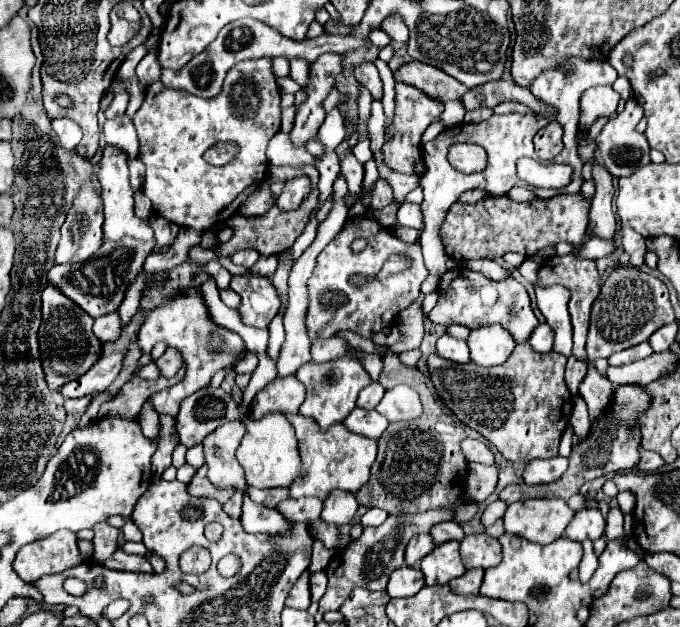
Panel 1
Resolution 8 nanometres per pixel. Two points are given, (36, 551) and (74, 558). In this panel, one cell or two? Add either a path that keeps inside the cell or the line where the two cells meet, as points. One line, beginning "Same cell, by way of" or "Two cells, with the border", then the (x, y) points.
Same cell, by way of (47, 551), (63, 553)

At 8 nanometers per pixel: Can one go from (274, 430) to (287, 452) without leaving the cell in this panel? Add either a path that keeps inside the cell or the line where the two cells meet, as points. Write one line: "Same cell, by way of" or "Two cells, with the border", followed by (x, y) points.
Same cell, by way of (281, 442)

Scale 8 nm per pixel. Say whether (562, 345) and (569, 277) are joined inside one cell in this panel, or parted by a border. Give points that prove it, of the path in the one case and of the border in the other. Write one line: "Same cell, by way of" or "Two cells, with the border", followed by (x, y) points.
Two cells, with the border (536, 287), (547, 288), (552, 285), (561, 285), (567, 288), (567, 290), (569, 290), (570, 300), (568, 301), (568, 311), (572, 322), (572, 355)

